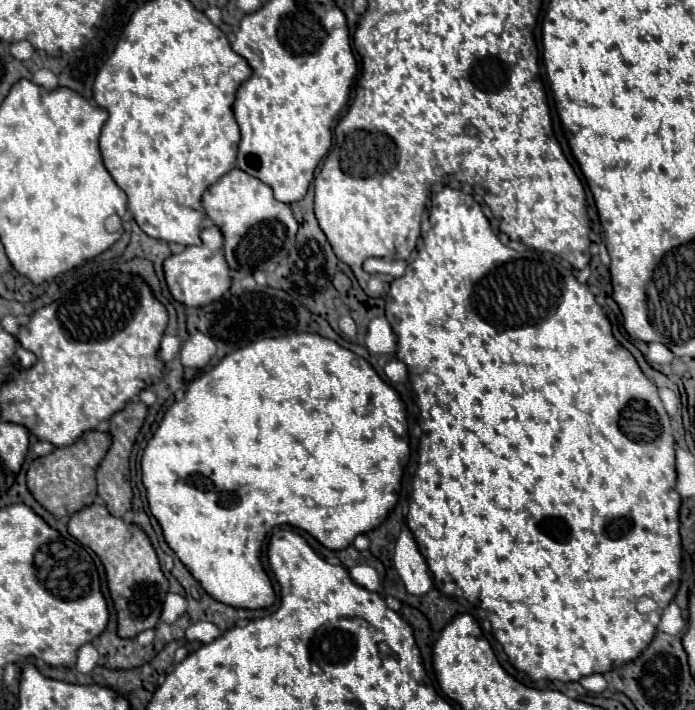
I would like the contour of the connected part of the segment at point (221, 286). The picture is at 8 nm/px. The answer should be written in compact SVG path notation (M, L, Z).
M209 225L201 231L201 245L185 247L185 251L171 255L163 261L165 281L173 299L185 307L205 307L217 301L231 285L229 267L223 257L223 235L219 227Z

